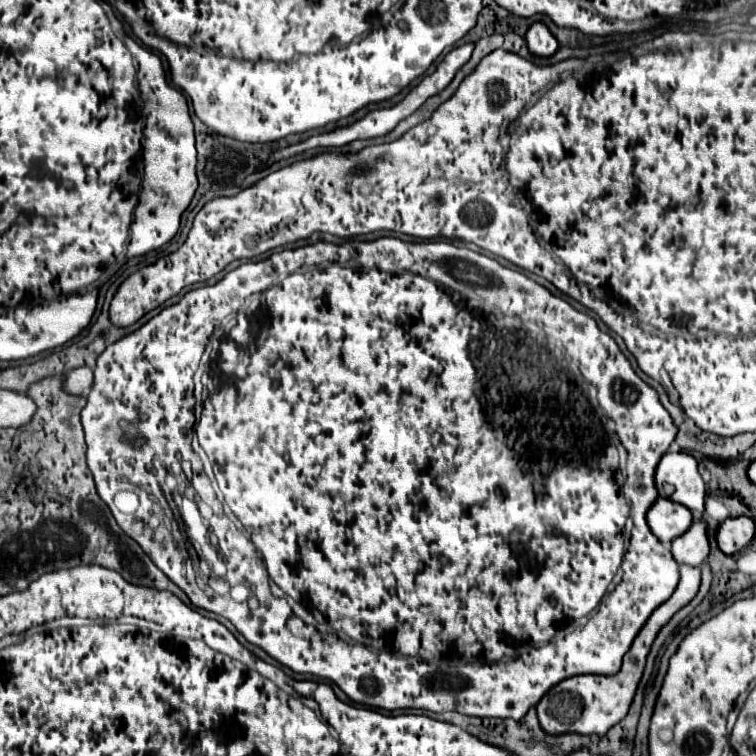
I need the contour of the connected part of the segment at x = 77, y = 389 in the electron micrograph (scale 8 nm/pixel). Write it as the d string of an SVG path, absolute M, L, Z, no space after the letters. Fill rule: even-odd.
M73 369L69 371L69 381L65 381L65 389L71 393L89 393L93 383L93 371L91 369Z

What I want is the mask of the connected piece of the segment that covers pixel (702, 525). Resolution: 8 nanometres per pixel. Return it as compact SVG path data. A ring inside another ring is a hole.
M703 519L693 521L689 531L671 543L671 551L673 551L673 557L677 563L701 565L709 555L707 523Z

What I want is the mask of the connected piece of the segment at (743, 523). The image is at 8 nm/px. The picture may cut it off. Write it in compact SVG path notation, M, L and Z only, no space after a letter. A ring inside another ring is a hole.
M735 517L727 519L719 525L717 531L717 545L725 555L733 555L749 545L755 537L755 523L749 517Z

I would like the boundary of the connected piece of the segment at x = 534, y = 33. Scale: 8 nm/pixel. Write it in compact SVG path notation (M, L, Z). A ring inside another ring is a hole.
M533 23L525 39L527 39L529 51L537 57L551 57L559 49L557 39L549 33L549 29L543 23Z

